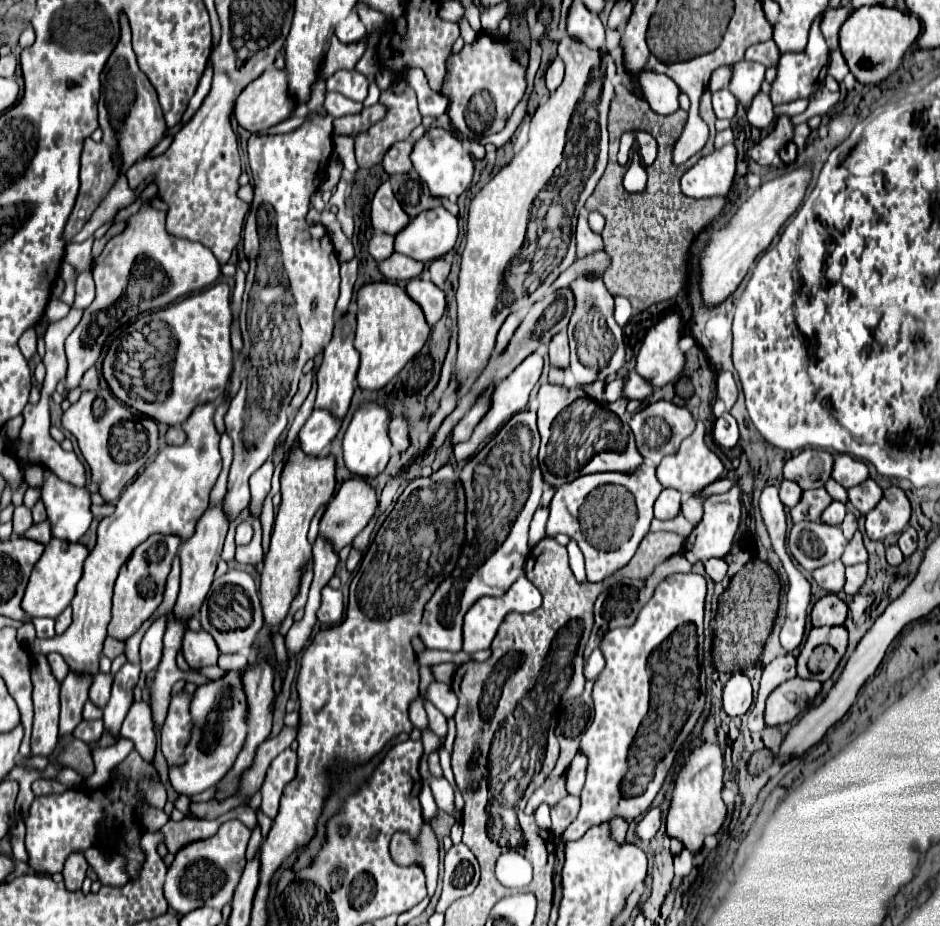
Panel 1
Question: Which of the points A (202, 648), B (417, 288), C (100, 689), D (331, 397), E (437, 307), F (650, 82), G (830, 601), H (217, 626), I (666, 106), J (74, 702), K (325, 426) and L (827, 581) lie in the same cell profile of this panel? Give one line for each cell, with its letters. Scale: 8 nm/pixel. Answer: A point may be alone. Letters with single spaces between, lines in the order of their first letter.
A
B E
C
D
F I
G
H
J
K
L

